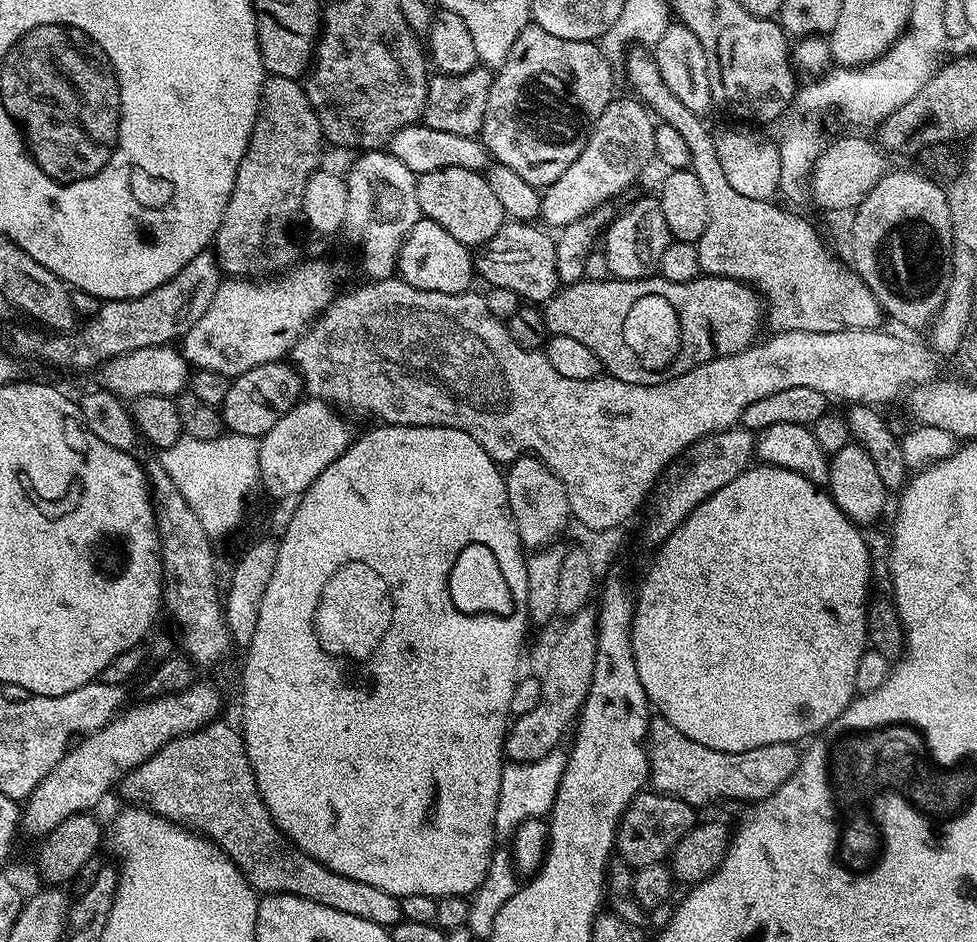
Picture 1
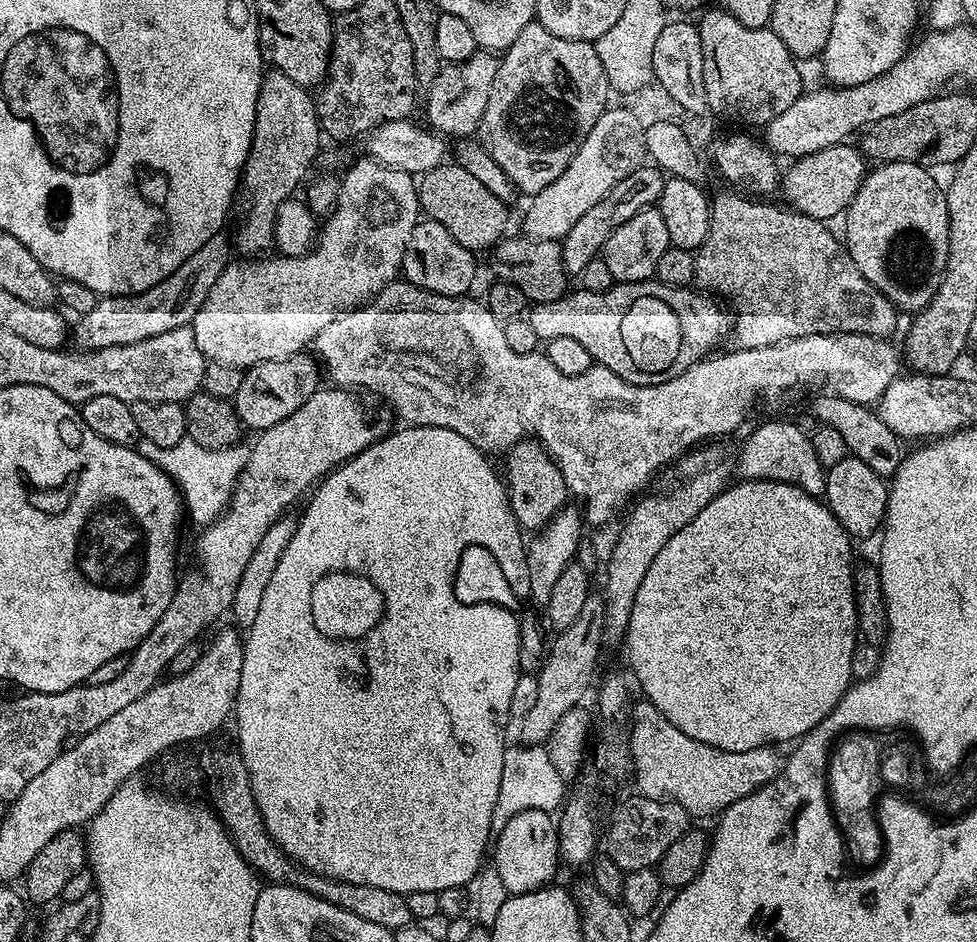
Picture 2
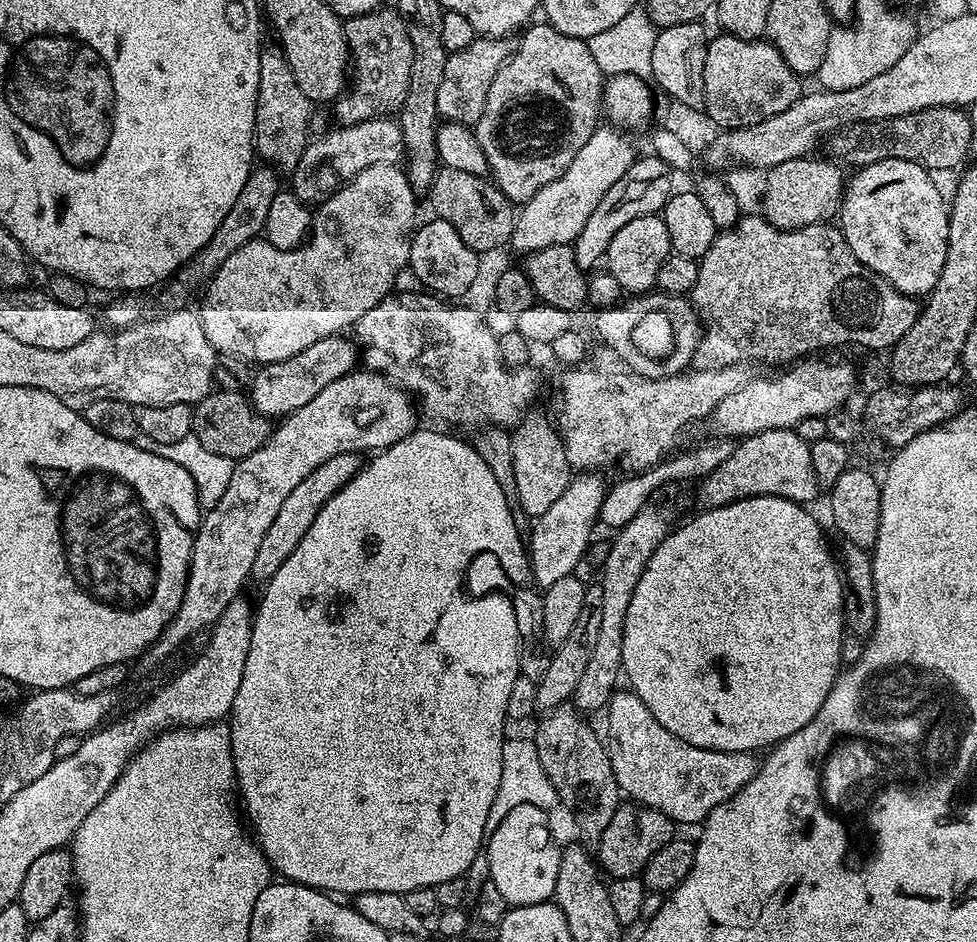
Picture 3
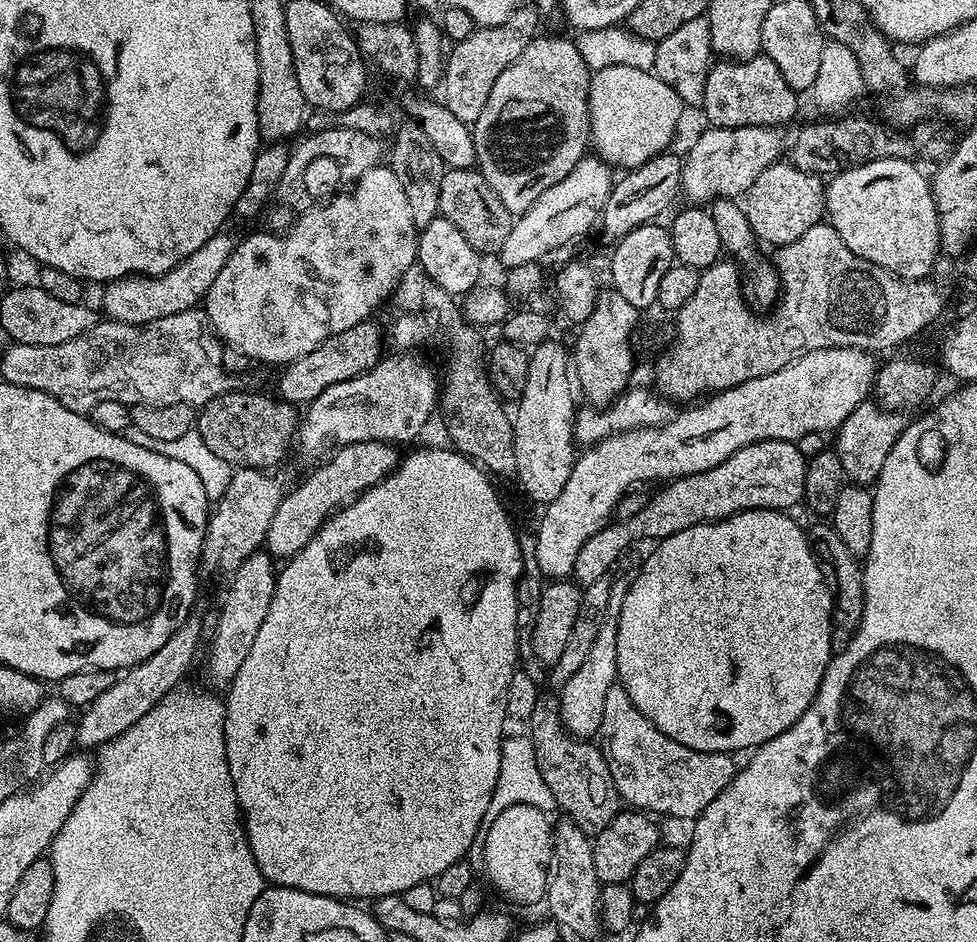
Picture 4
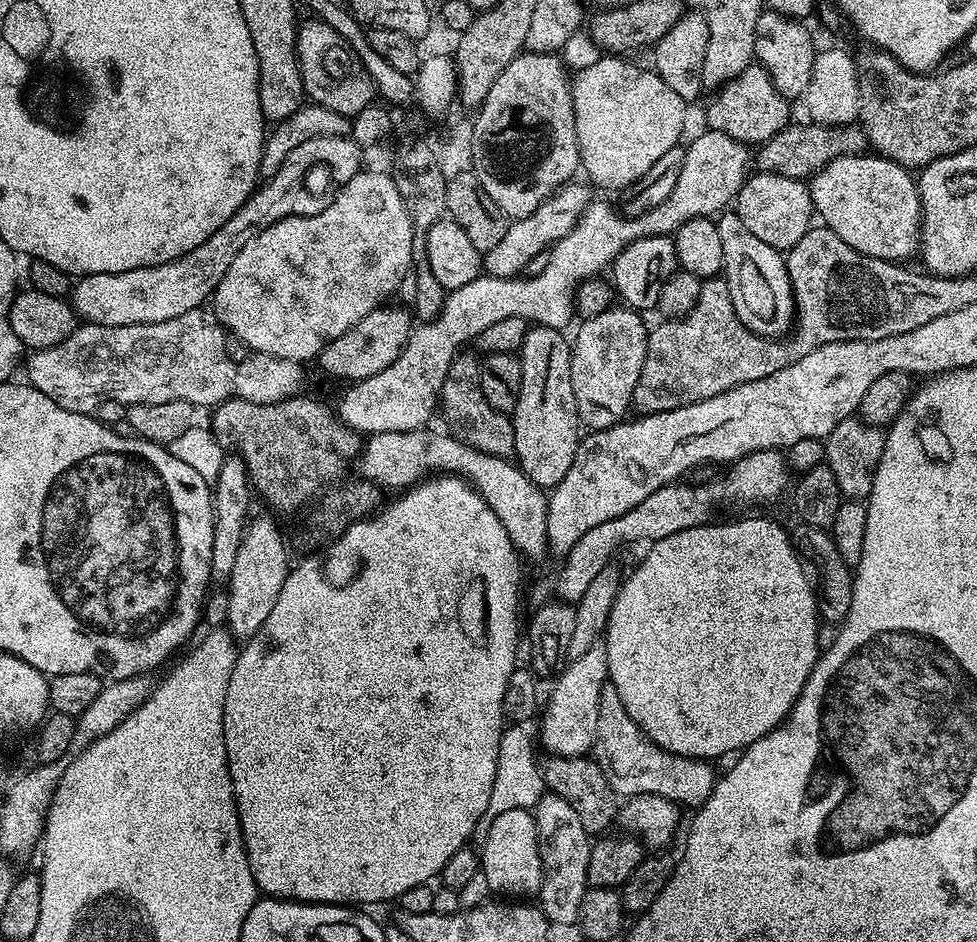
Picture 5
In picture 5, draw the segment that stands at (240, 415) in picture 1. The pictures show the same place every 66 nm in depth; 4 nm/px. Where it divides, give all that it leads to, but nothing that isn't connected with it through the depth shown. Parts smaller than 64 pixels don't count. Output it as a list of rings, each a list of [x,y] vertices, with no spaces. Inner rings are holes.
[[[388,307],[374,309],[370,314],[366,314],[366,318],[362,318],[362,322],[350,326],[346,334],[338,334],[334,342],[326,345],[318,357],[318,365],[320,364],[326,375],[337,376],[338,379],[344,380],[343,382],[359,382],[370,378],[370,374],[386,370],[386,366],[390,366],[390,362],[394,362],[394,358],[402,354],[414,327],[414,316],[407,307]]]

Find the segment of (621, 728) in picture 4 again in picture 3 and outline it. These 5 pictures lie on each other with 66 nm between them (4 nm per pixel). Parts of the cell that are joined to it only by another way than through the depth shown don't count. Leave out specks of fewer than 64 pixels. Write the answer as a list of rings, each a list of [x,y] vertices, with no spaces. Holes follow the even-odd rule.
[[[613,692],[606,705],[607,712],[607,753],[621,793],[629,801],[662,810],[677,825],[703,825],[710,810],[728,803],[756,776],[758,760],[753,753],[706,750],[674,738],[636,692]]]

